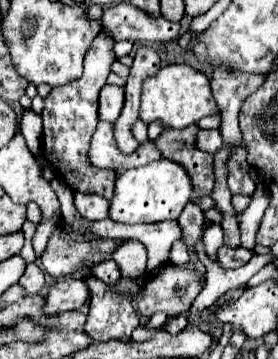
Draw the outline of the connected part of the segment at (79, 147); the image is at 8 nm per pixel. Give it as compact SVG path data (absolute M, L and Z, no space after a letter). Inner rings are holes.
M99 34L87 50L83 76L79 80L71 80L71 84L53 88L45 98L45 108L41 112L45 120L45 140L41 144L41 154L53 168L55 176L63 178L63 182L73 192L99 194L105 200L111 200L113 196L117 172L107 168L91 168L91 164L87 164L87 152L91 146L91 136L95 134L99 122L99 90L105 84L113 62L113 40L107 40L107 36Z

